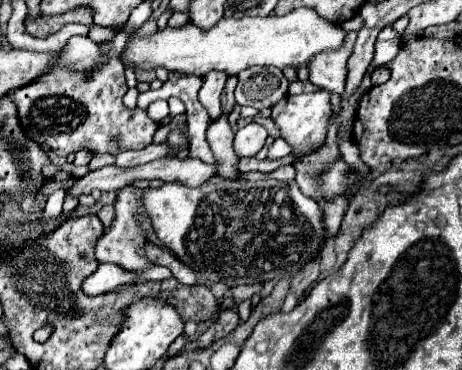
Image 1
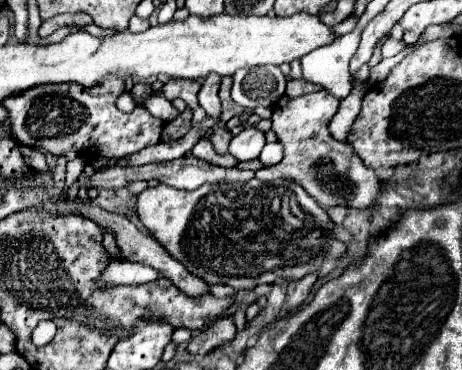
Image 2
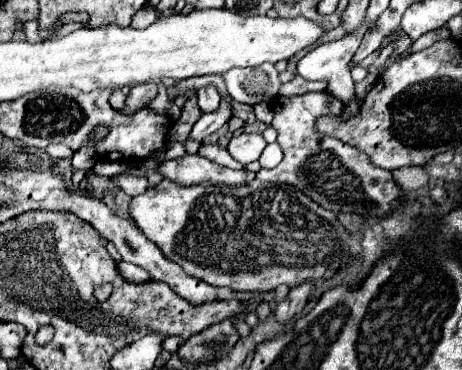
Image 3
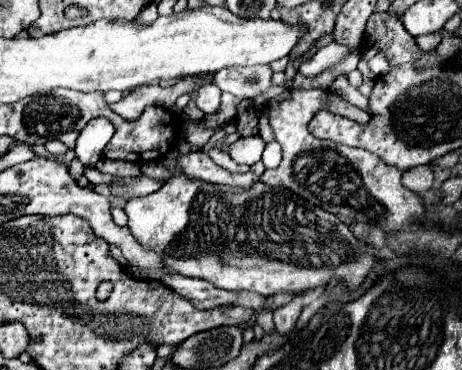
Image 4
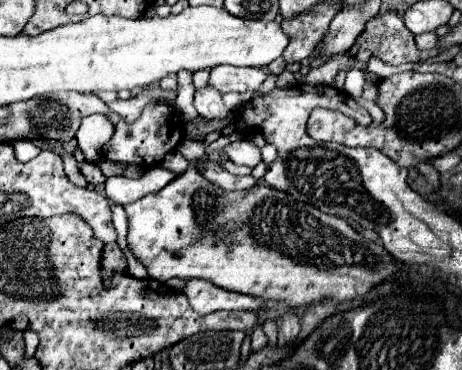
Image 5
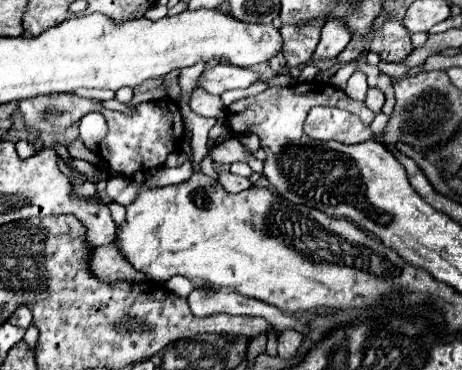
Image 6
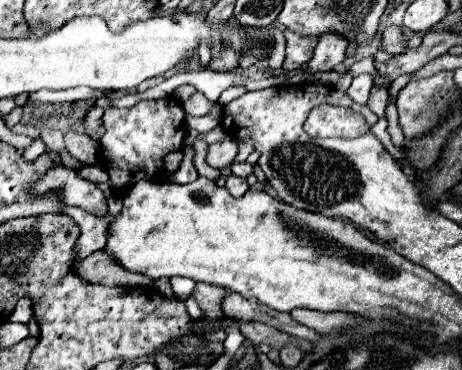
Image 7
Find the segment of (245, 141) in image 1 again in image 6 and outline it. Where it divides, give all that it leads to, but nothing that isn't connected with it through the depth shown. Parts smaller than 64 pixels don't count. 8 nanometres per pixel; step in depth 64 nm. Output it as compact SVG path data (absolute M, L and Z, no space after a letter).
M228 138L220 144L216 144L214 148L210 148L210 158L216 164L234 164L234 162L248 162L250 168L258 174L262 174L262 162L256 160L252 154L248 154L244 150L244 146L240 144L238 138Z

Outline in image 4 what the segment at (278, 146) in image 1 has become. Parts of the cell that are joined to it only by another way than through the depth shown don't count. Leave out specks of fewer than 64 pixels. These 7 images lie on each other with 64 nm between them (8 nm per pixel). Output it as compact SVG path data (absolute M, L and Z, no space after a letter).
M268 142L262 154L262 162L266 168L276 168L280 164L280 144Z

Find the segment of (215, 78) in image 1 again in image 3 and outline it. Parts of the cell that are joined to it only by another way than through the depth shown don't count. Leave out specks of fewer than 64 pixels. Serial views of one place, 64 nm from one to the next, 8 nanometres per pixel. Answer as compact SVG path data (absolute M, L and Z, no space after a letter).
M216 86L200 88L196 94L198 94L198 106L200 106L202 112L214 112L214 110L218 110L220 94L218 94Z

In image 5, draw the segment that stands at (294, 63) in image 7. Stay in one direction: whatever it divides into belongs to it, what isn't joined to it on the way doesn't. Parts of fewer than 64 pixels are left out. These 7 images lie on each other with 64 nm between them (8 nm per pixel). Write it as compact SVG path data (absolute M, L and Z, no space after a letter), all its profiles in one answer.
M324 2L324 4L318 4L316 10L304 16L298 16L294 20L284 20L282 30L290 38L288 48L282 54L284 60L292 64L292 62L302 62L310 58L336 12L338 12L338 6Z

